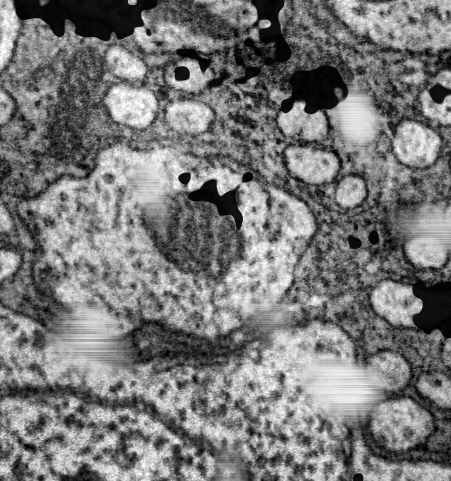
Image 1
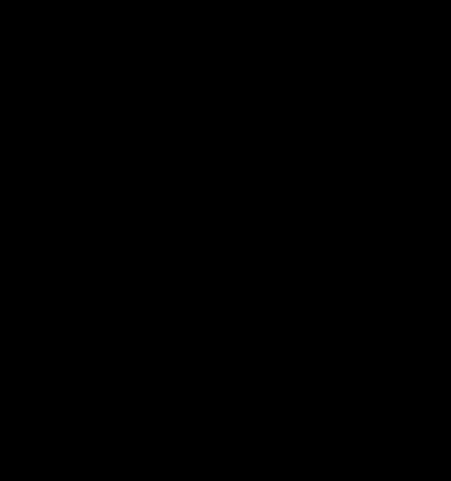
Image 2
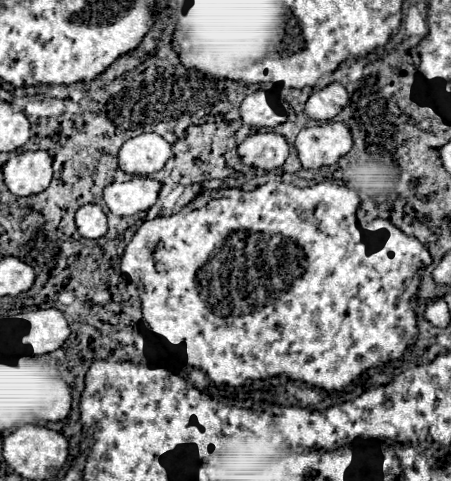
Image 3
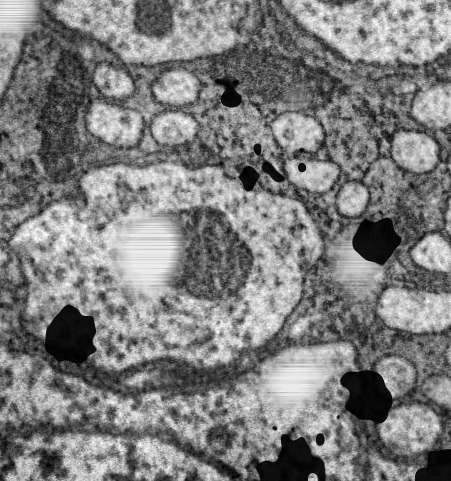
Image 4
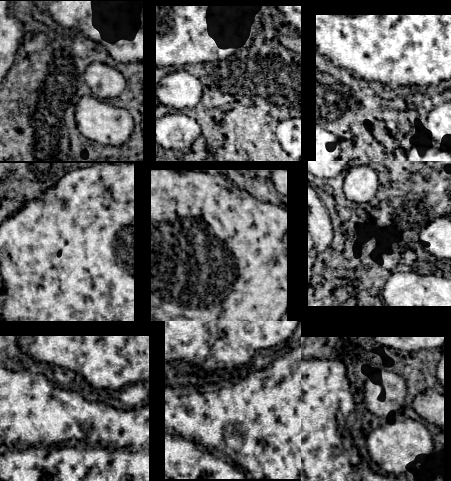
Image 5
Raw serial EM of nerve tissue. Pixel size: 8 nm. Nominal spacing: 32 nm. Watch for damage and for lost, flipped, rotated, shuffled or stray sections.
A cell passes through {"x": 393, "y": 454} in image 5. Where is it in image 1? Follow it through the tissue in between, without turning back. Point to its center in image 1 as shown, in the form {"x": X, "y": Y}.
{"x": 398, "y": 424}

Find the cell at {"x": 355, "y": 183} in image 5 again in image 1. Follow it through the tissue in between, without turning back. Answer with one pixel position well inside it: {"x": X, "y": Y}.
{"x": 352, "y": 191}

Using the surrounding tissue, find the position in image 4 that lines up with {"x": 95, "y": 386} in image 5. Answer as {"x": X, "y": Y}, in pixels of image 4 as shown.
{"x": 97, "y": 372}

